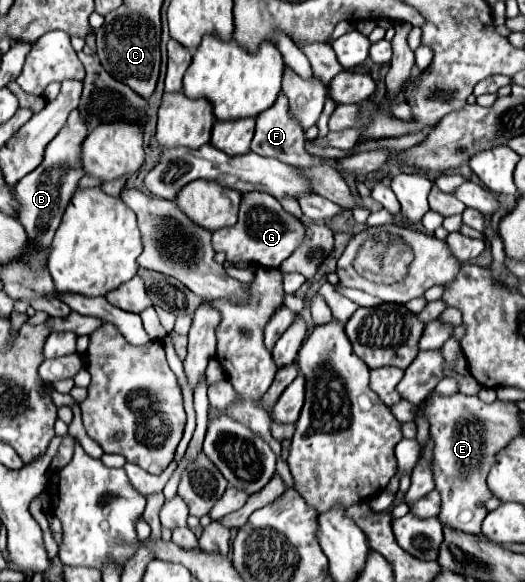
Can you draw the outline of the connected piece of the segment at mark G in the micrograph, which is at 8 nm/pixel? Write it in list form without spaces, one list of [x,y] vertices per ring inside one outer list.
[[[254,191],[254,193],[242,195],[238,223],[212,233],[212,245],[216,253],[224,251],[226,261],[230,263],[246,261],[246,263],[256,263],[260,267],[280,267],[280,263],[288,259],[288,255],[292,255],[296,245],[300,245],[302,237],[304,237],[302,221],[298,221],[296,217],[290,217],[282,209],[276,197]]]

